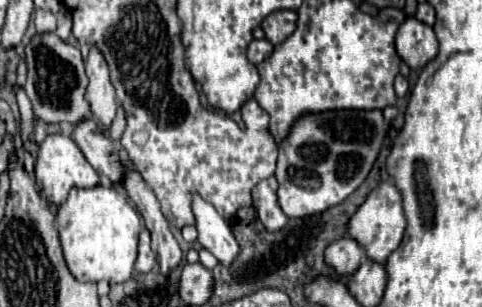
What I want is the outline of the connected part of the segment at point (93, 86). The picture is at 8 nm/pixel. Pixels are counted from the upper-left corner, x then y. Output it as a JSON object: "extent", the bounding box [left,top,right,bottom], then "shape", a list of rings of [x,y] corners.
{"extent":[85,48,117,132],"shape":[[[91,48],[85,68],[87,68],[87,78],[89,78],[85,100],[89,102],[93,118],[97,120],[99,128],[107,132],[107,128],[111,126],[115,118],[117,98],[109,82],[109,68],[105,68],[105,60],[101,52],[97,52],[97,48]]]}

